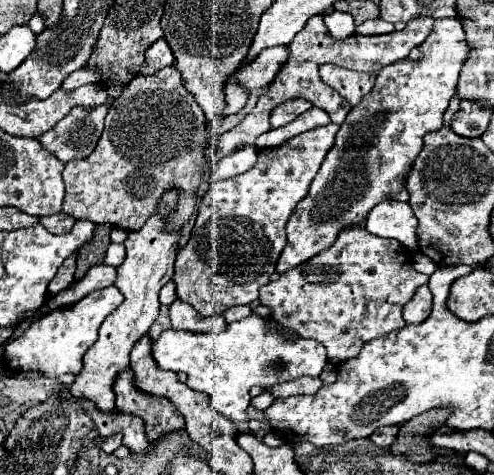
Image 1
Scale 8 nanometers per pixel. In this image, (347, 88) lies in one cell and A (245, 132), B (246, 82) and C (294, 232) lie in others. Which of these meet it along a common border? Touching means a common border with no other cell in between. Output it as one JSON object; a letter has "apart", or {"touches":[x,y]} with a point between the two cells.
{"A":{"touches":[333,87]},"B":"apart","C":{"touches":[366,93]}}

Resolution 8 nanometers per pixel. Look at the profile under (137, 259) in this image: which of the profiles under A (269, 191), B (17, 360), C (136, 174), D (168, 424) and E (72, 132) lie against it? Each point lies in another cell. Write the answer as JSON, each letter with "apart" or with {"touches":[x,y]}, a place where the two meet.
{"A":{"touches":[174,265]},"B":{"touches":[100,325]},"C":{"touches":[158,211]},"D":{"touches":[112,385]},"E":"apart"}

